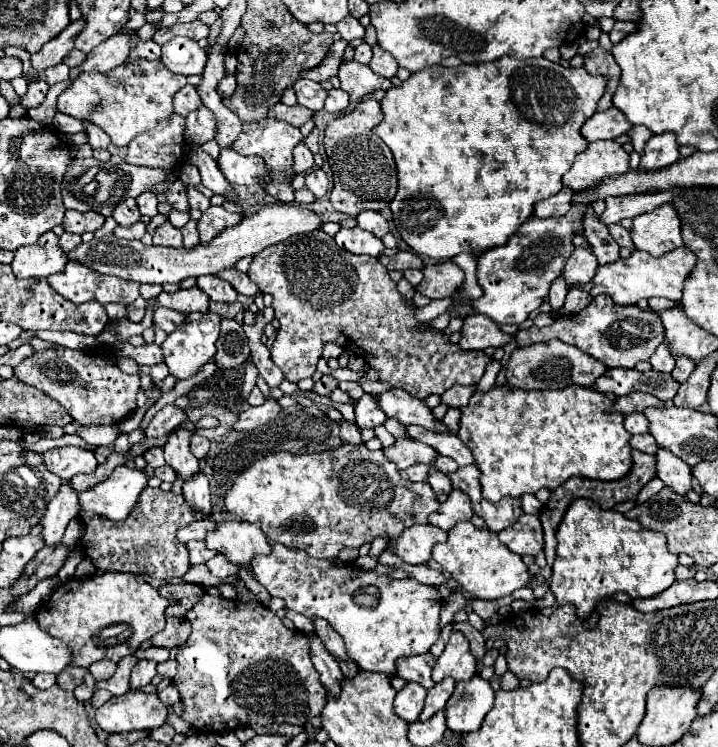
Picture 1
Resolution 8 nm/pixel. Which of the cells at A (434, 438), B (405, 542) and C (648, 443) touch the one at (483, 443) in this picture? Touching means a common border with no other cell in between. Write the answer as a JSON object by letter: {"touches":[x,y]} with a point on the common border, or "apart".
{"A":{"touches":[467,447]},"B":"apart","C":{"touches":[630,443]}}

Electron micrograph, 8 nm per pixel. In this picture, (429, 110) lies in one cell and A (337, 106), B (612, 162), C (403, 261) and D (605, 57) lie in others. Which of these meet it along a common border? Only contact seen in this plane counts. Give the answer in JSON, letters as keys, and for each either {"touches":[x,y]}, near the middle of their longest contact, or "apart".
{"A":"apart","B":{"touches":[572,163]},"C":{"touches":[418,254]},"D":{"touches":[598,75]}}

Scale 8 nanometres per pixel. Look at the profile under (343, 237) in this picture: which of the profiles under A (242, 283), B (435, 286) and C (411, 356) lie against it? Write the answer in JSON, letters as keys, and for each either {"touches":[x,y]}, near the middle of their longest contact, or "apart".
{"A":"apart","B":"apart","C":{"touches":[351,252]}}

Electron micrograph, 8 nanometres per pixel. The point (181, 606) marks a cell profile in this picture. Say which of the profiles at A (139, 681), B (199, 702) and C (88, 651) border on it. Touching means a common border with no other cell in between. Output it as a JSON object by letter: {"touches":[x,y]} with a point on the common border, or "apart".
{"A":"apart","B":{"touches":[196,603]},"C":{"touches":[164,598]}}

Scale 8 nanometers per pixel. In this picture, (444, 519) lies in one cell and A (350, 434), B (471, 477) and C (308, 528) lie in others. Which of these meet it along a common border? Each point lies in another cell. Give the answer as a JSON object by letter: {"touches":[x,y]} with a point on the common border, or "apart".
{"A":"apart","B":{"touches":[462,491]},"C":{"touches":[434,512]}}

